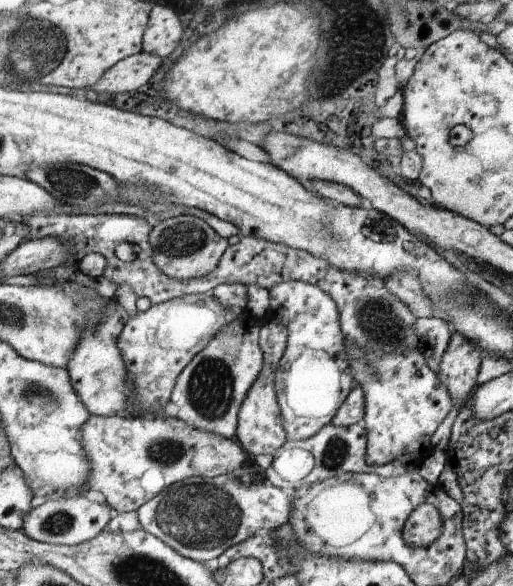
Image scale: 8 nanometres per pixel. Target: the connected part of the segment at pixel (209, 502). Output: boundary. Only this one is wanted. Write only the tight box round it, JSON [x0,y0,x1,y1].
[134,474,295,563]

